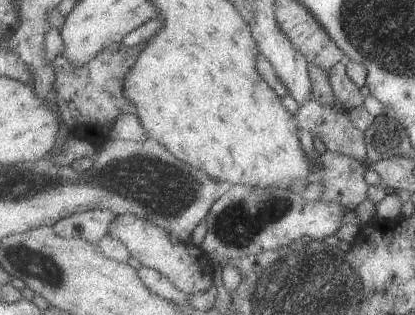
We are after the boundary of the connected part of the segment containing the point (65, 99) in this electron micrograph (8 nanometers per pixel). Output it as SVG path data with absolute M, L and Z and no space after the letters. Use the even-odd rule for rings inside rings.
M150 42L132 47L112 45L86 65L74 64L61 54L55 59L57 79L55 91L59 94L59 109L67 127L76 137L94 144L106 143L112 135L120 117L126 113L138 115L139 110L126 94L128 75L136 68L140 57Z

